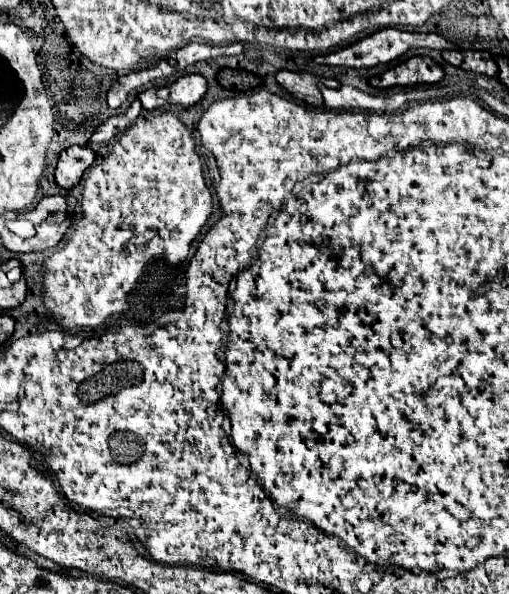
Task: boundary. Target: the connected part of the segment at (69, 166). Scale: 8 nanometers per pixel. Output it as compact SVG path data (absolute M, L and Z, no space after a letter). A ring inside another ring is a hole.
M68 147L60 153L58 165L56 165L56 185L62 189L72 189L82 179L82 173L92 165L94 151L88 147Z

